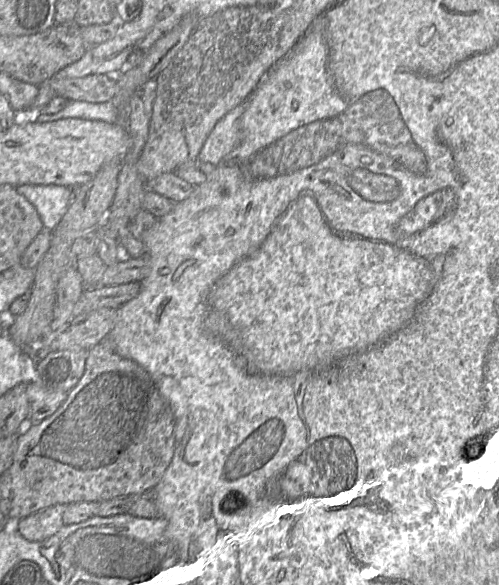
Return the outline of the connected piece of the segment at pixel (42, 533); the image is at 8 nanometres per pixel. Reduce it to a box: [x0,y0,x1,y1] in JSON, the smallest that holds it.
[17,505,66,542]

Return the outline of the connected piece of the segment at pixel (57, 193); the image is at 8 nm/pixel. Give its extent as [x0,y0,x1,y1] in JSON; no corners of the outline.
[15,184,71,231]

